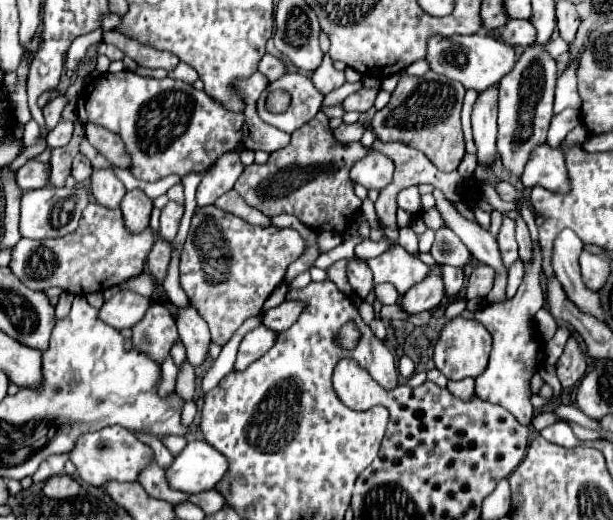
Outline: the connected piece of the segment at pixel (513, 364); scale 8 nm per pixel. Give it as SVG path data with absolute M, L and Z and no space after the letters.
M540 244L532 246L532 260L524 262L524 278L512 300L502 304L488 304L480 312L464 310L462 316L480 320L488 332L492 334L492 352L486 370L476 378L476 394L482 400L492 404L500 404L514 414L514 418L522 424L530 424L534 416L534 406L530 404L530 378L536 366L542 362L542 342L534 330L534 314L544 306L544 292L540 288L540 272L542 272L542 248Z

